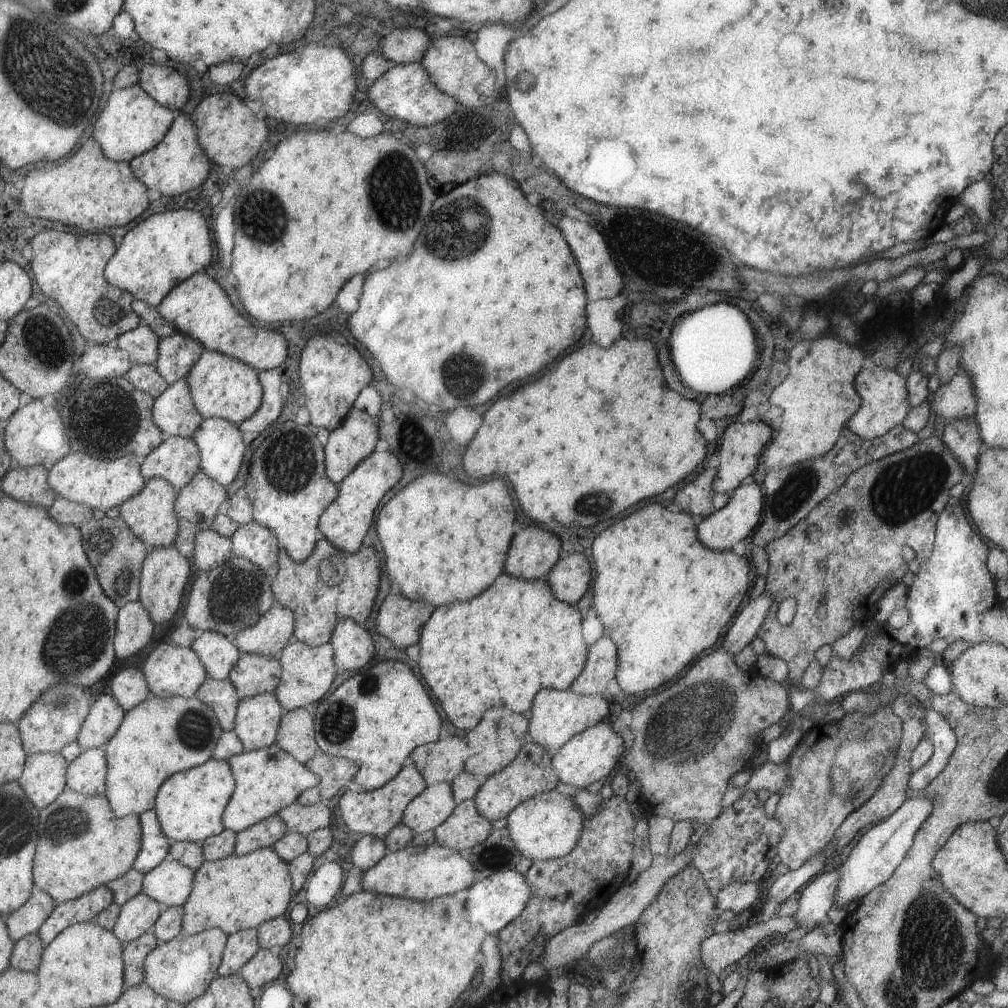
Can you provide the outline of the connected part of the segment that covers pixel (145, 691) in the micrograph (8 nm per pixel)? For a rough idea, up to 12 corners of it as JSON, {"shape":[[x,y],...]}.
{"shape":[[123,668],[109,692],[125,713],[150,693],[143,673]]}

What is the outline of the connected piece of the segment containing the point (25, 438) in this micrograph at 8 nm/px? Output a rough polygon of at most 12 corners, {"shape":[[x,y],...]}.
{"shape":[[31,399],[6,420],[18,467],[48,469],[70,451],[59,412]]}

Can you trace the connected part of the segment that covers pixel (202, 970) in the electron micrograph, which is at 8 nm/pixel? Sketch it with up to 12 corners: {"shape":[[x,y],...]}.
{"shape":[[179,934],[145,955],[143,984],[186,1005],[216,976],[227,935]]}

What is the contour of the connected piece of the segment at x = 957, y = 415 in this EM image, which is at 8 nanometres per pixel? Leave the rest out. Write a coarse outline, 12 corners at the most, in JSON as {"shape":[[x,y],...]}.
{"shape":[[962,369],[930,395],[938,426],[973,419],[976,402]]}

